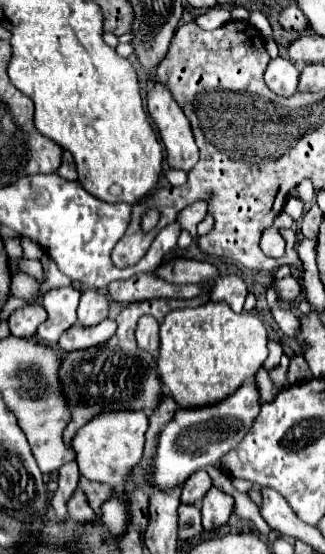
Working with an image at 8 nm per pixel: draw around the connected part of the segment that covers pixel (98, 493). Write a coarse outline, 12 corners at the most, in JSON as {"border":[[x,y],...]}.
{"border":[[80,477],[90,507],[100,513],[102,501],[114,491],[110,485]]}

